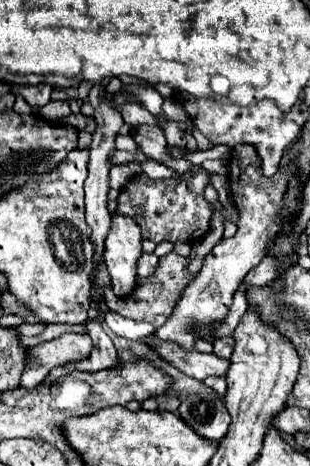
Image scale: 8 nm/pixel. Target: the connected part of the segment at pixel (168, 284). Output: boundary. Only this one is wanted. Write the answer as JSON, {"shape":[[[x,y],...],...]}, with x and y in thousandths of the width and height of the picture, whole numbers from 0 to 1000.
{"shape":[[[545,543],[545,547],[532,547],[532,552],[513,556],[513,573],[506,573],[506,582],[500,582],[500,590],[487,599],[448,599],[448,612],[442,612],[435,629],[423,629],[416,637],[384,642],[384,637],[365,633],[358,620],[326,620],[326,616],[300,612],[294,642],[306,646],[313,637],[332,633],[332,642],[339,642],[339,650],[345,650],[345,659],[358,667],[371,667],[371,672],[384,672],[397,680],[416,680],[429,689],[474,689],[474,693],[487,693],[500,702],[519,702],[539,689],[539,680],[552,676],[552,667],[558,667],[558,659],[565,659],[584,624],[616,603],[616,594],[597,582],[597,569],[603,569],[603,556],[577,552],[571,543]]]}

